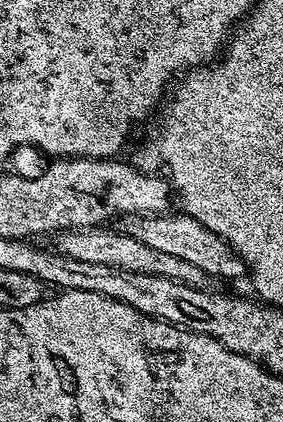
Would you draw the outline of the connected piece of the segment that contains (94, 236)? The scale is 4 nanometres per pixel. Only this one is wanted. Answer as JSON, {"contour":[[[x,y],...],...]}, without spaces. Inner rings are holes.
{"contour":[[[106,225],[60,231],[53,236],[53,239],[53,250],[76,261],[92,261],[92,265],[119,267],[128,273],[152,273],[156,277],[168,277],[172,281],[180,281],[193,287],[206,287],[208,283],[208,276],[200,269],[196,269],[196,265],[188,265],[188,261],[180,257],[171,257],[169,253],[160,253],[157,249],[150,249],[148,245],[122,235],[117,229],[111,229]]]}

